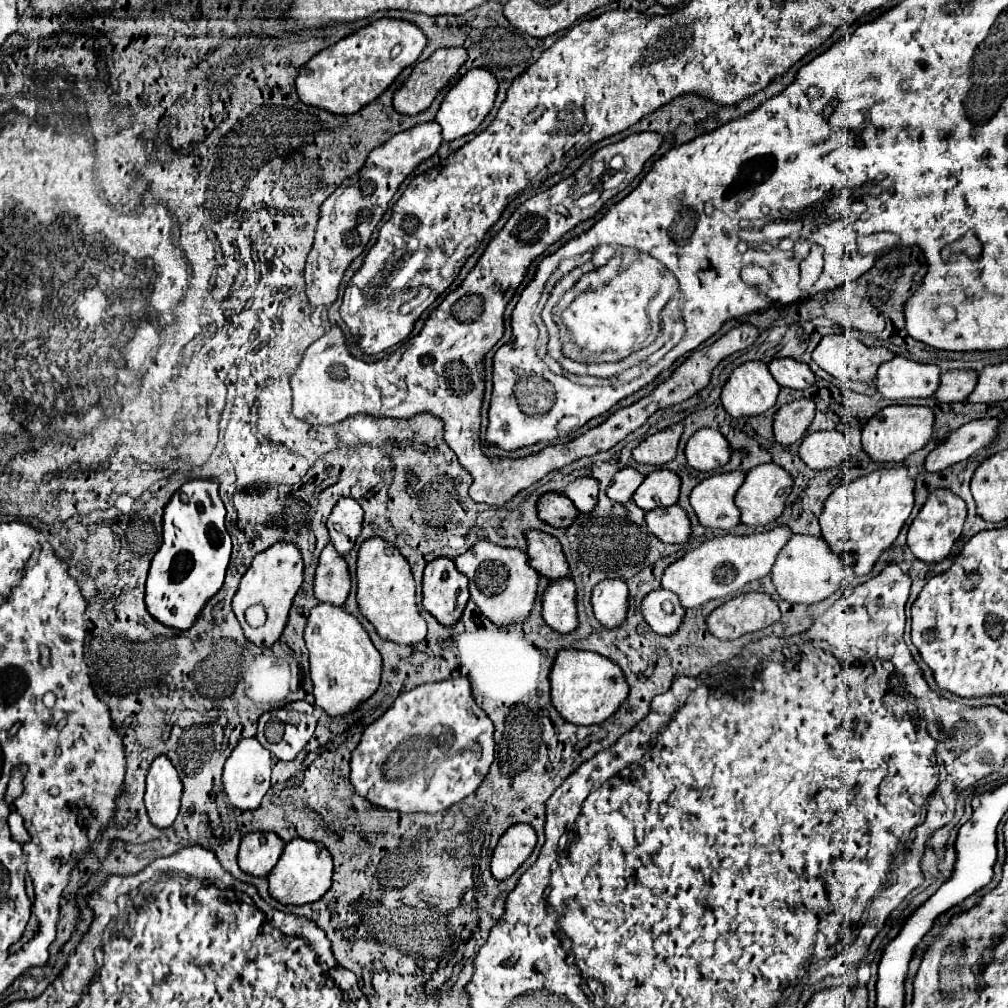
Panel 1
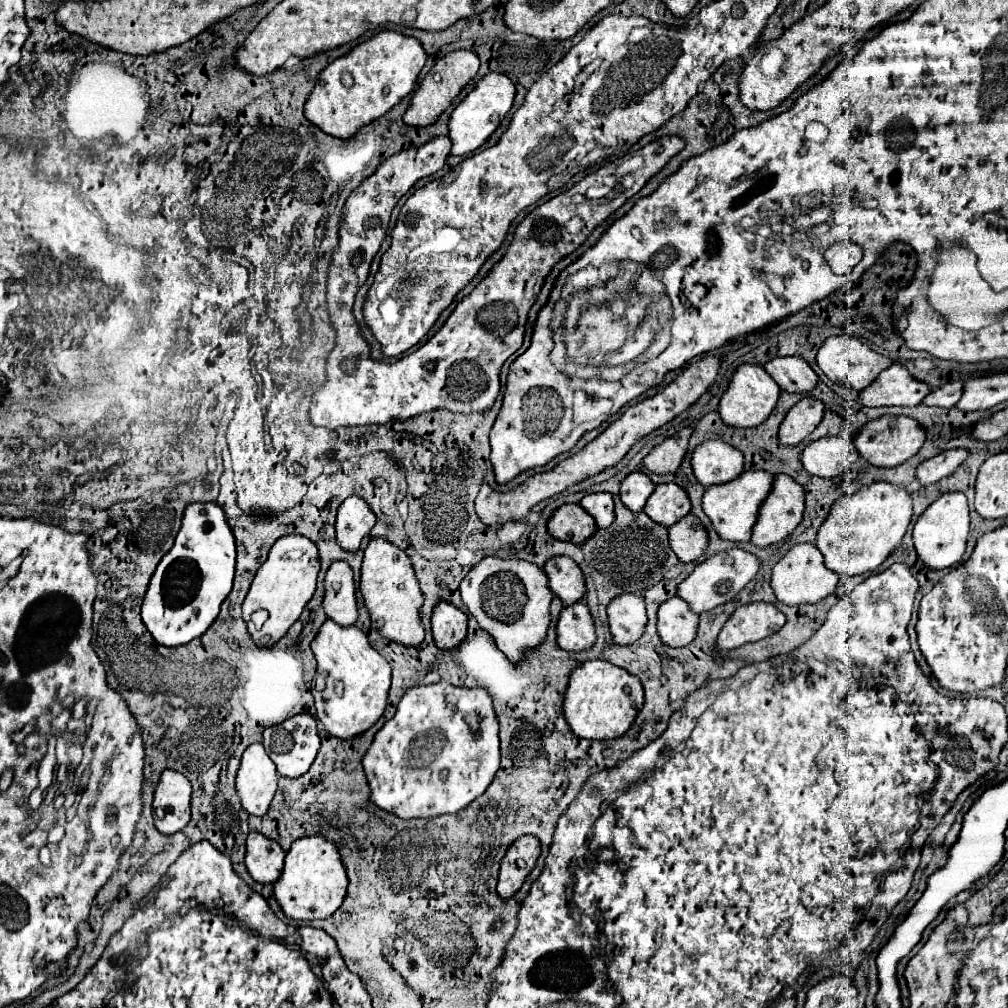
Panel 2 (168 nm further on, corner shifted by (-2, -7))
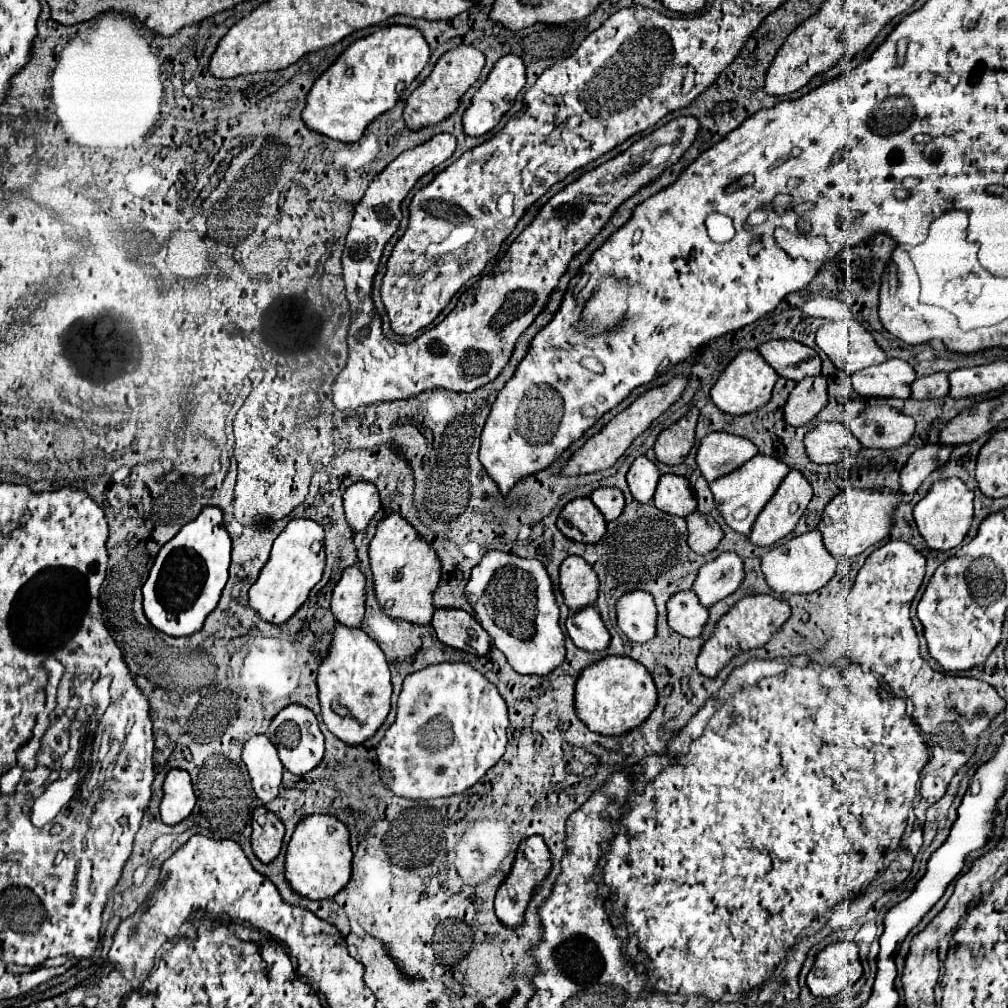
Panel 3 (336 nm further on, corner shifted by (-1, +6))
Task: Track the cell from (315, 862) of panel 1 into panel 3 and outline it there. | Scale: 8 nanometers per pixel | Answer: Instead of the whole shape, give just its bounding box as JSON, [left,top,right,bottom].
[284,815,352,901]

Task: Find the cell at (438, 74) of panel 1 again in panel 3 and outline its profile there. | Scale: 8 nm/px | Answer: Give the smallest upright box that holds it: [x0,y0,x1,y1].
[404,43,484,129]

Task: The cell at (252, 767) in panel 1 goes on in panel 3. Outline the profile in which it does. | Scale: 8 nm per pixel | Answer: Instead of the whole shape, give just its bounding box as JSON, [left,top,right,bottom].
[242,735,284,803]

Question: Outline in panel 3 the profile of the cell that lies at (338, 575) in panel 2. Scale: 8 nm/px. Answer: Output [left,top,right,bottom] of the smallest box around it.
[330,565,366,627]

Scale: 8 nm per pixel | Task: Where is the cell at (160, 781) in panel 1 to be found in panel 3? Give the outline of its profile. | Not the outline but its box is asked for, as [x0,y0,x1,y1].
[160,769,196,825]

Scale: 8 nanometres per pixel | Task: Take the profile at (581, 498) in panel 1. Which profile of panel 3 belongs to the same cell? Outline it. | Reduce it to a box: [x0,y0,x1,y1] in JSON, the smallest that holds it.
[590,487,624,521]

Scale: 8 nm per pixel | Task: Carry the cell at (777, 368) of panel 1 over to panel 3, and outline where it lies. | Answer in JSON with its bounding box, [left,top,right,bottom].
[758,341,820,381]

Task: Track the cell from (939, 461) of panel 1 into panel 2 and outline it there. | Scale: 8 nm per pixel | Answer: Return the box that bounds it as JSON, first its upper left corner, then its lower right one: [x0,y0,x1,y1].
[917,448,967,486]

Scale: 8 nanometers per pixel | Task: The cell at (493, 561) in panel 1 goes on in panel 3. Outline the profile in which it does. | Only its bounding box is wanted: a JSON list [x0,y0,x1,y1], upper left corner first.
[464,551,564,675]

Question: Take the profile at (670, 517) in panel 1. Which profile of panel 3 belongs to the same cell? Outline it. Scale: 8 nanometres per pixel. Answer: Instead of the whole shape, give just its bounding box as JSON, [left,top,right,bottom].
[686,511,722,555]

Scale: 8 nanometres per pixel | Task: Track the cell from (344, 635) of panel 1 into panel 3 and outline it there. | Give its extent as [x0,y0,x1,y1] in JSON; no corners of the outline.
[318,621,392,743]

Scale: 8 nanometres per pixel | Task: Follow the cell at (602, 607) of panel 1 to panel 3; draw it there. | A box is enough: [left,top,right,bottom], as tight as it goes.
[616,589,656,643]

